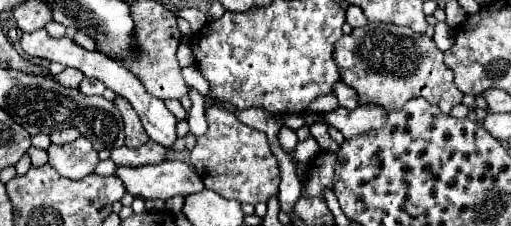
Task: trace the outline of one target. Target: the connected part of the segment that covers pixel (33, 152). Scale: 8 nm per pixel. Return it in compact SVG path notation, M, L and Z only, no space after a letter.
M30 146L28 152L26 152L32 160L32 166L44 166L48 162L48 156L46 156L46 150L40 150L40 148L34 148Z

